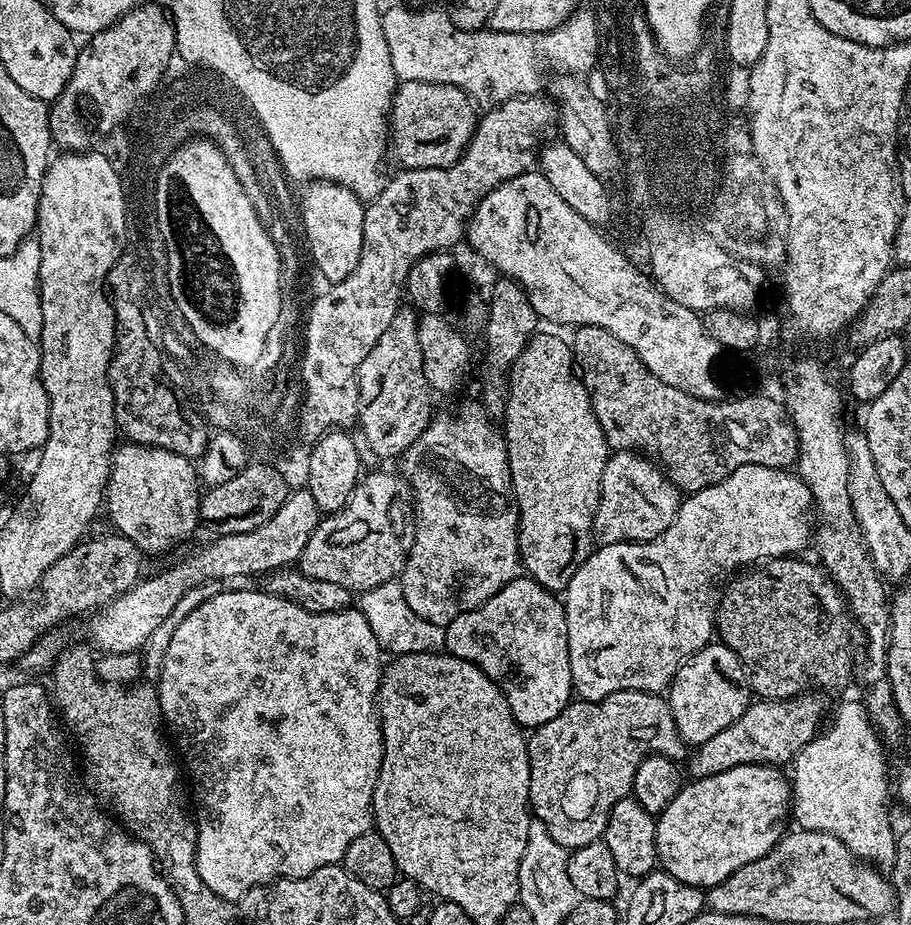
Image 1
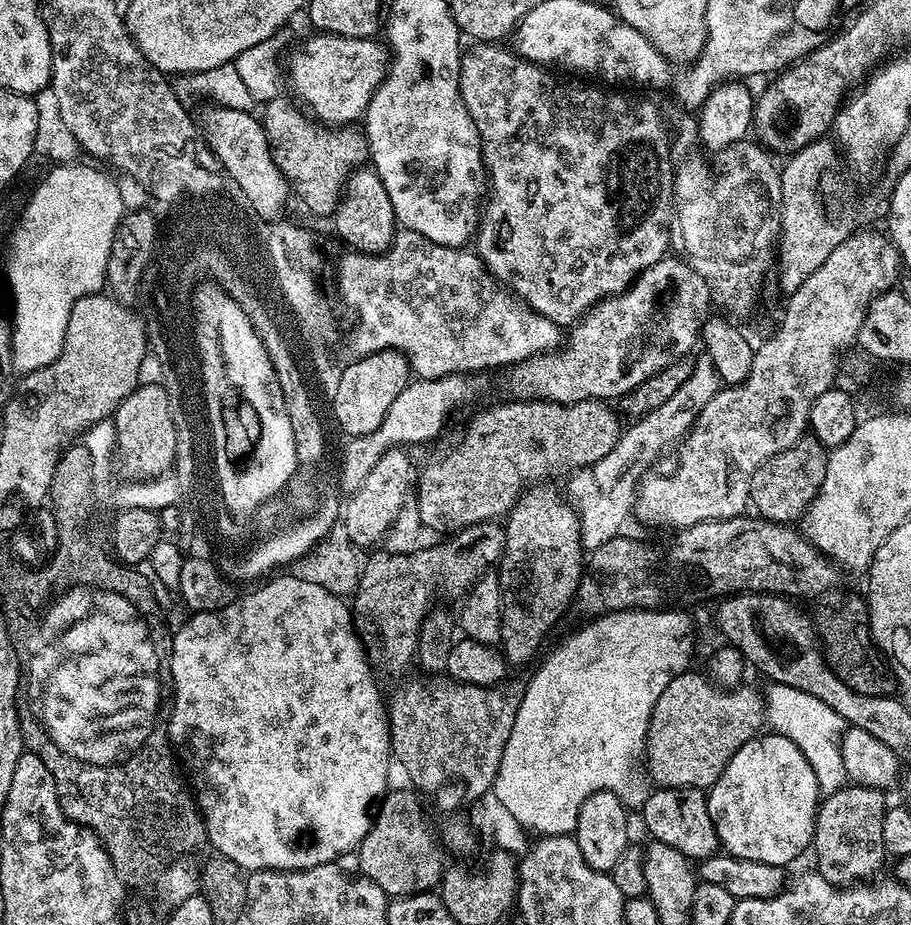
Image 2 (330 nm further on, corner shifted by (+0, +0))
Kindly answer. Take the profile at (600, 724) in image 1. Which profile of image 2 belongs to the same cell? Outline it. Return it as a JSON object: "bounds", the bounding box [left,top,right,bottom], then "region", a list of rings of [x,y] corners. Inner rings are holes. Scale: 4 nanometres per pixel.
{"bounds":[646,670,765,788],"region":[[[689,670],[662,690],[646,738],[646,775],[656,788],[711,788],[730,758],[765,727],[764,696],[744,687],[717,688],[707,675]]]}

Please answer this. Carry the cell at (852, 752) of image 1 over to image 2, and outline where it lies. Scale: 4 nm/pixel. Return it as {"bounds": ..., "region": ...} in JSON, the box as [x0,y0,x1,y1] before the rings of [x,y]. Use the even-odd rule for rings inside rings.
{"bounds":[764,683,847,795],"region":[[[771,683],[764,692],[764,713],[767,727],[778,736],[788,737],[802,751],[814,770],[821,795],[837,792],[845,787],[847,776],[842,761],[841,738],[846,731],[844,719],[824,702],[792,686]]]}

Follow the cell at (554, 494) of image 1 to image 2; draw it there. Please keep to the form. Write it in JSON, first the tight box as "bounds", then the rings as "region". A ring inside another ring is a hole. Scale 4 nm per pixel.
{"bounds":[498,486,586,665],"region":[[[533,486],[521,494],[503,525],[504,554],[498,565],[498,648],[509,665],[528,664],[541,655],[544,635],[559,622],[560,615],[568,607],[573,607],[580,573],[586,563],[586,549],[580,543],[576,513],[548,487],[552,486]]]}

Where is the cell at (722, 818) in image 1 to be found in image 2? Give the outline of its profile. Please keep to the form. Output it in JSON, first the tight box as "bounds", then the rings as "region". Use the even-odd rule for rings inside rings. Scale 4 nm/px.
{"bounds":[707,734,822,866],"region":[[[757,734],[753,740],[740,747],[734,758],[730,758],[726,770],[722,770],[720,777],[707,789],[708,809],[720,839],[720,848],[725,853],[754,862],[788,866],[791,860],[809,851],[816,825],[816,809],[822,795],[814,770],[798,746],[788,737],[764,735]]]}

